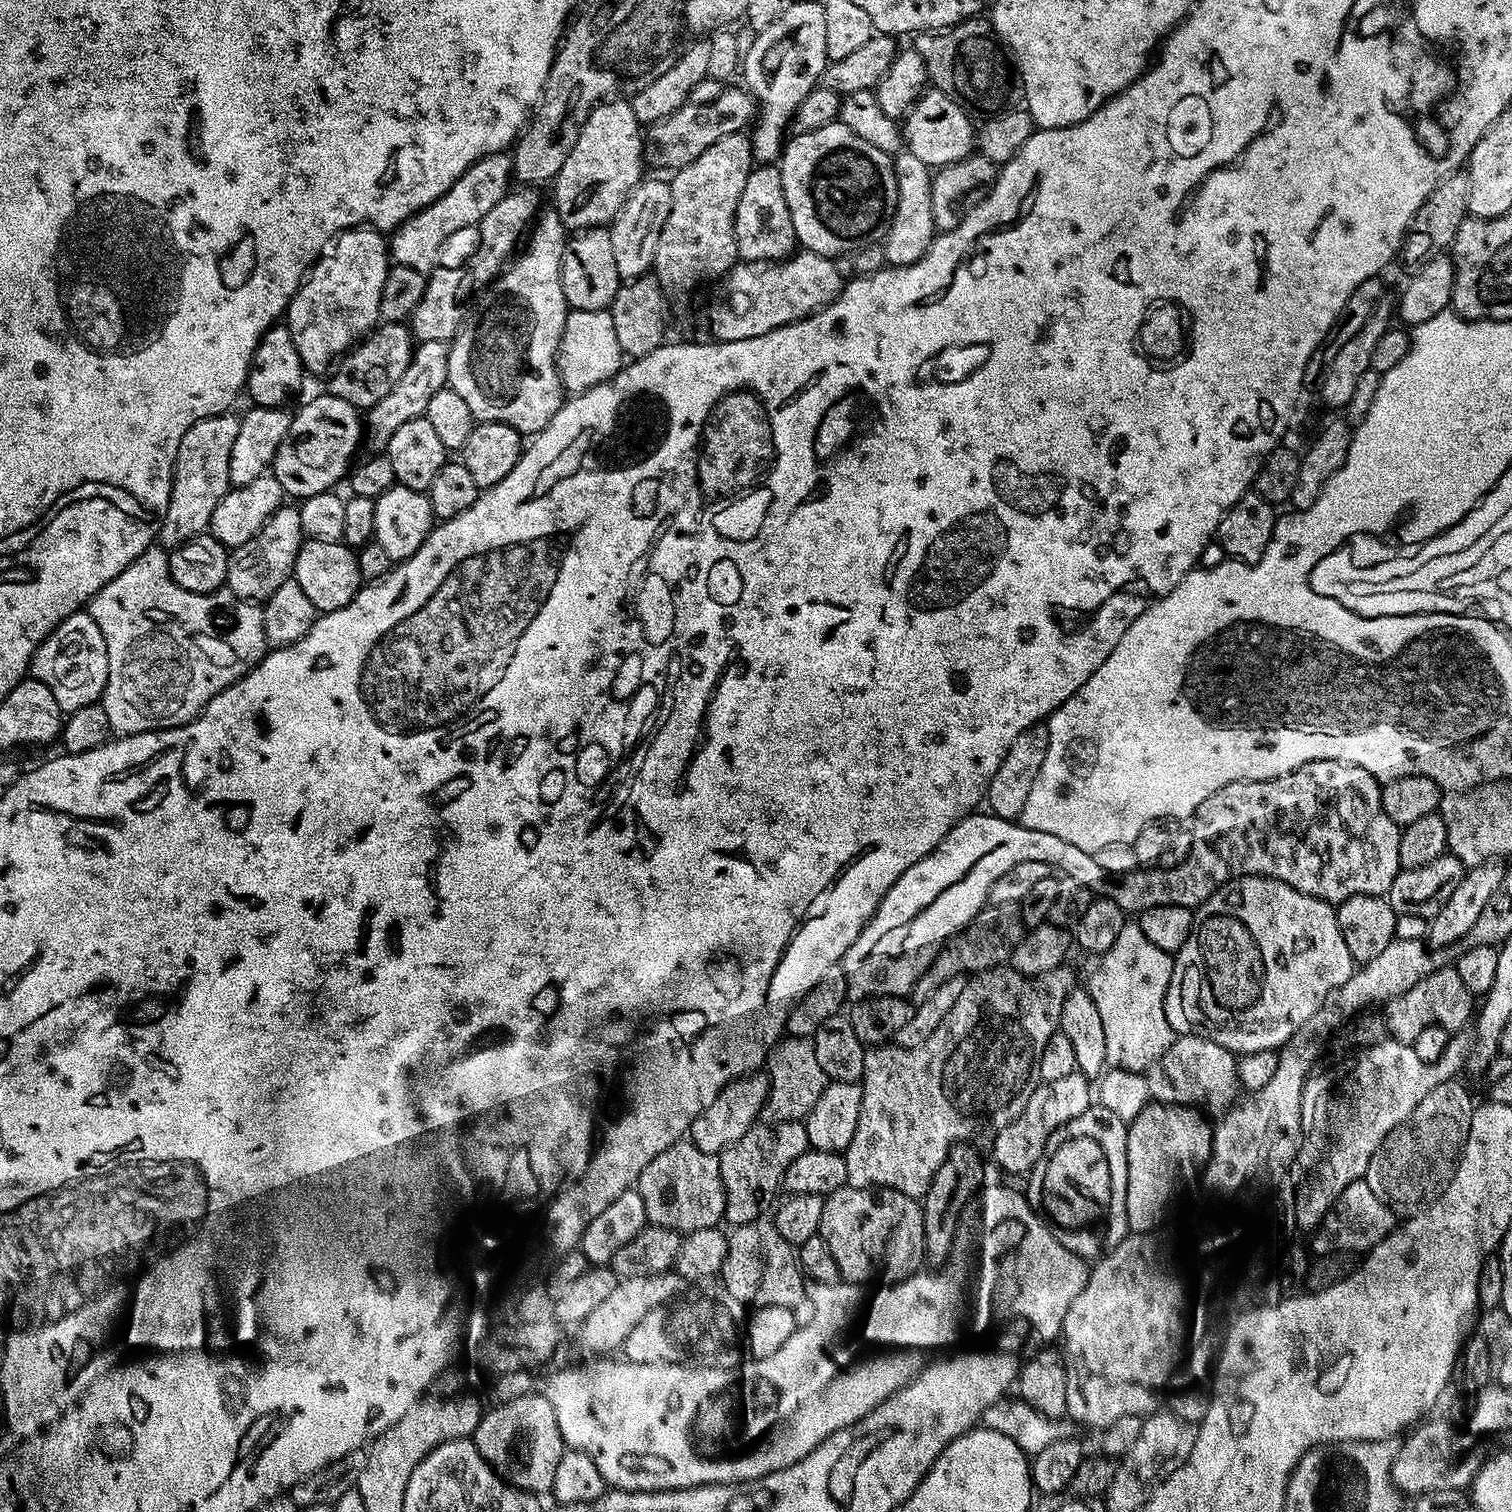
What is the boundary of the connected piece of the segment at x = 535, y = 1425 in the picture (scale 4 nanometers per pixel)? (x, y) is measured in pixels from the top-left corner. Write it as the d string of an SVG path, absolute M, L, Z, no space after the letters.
M542 1394L531 1396L513 1396L504 1404L496 1404L492 1409L481 1415L474 1433L474 1439L478 1446L478 1454L486 1458L490 1465L507 1484L513 1484L523 1492L533 1494L551 1493L554 1486L554 1473L558 1471L558 1461L566 1450L562 1430L558 1430L558 1417L554 1414L554 1406Z

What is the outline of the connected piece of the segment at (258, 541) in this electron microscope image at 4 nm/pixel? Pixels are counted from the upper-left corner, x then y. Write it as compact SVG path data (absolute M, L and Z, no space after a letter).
M282 506L269 518L266 526L250 538L250 542L242 542L242 546L231 549L228 557L227 591L239 600L263 602L292 576L294 562L298 558L298 550L306 539L302 530L302 518L299 507Z

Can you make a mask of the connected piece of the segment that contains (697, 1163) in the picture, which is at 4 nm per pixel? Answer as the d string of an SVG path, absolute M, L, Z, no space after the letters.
M687 1139L662 1150L662 1154L642 1170L634 1187L638 1194L642 1194L649 1225L687 1234L717 1227L724 1220L726 1194L722 1186L720 1157L714 1152L698 1150L698 1146Z

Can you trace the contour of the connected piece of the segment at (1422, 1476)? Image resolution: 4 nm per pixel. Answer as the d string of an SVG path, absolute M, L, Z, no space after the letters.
M1432 1420L1429 1424L1423 1424L1413 1427L1407 1433L1408 1438L1400 1444L1392 1467L1392 1480L1396 1487L1404 1494L1426 1490L1467 1489L1482 1463L1480 1448L1476 1445L1477 1437L1467 1430L1456 1432L1455 1426L1444 1420Z

